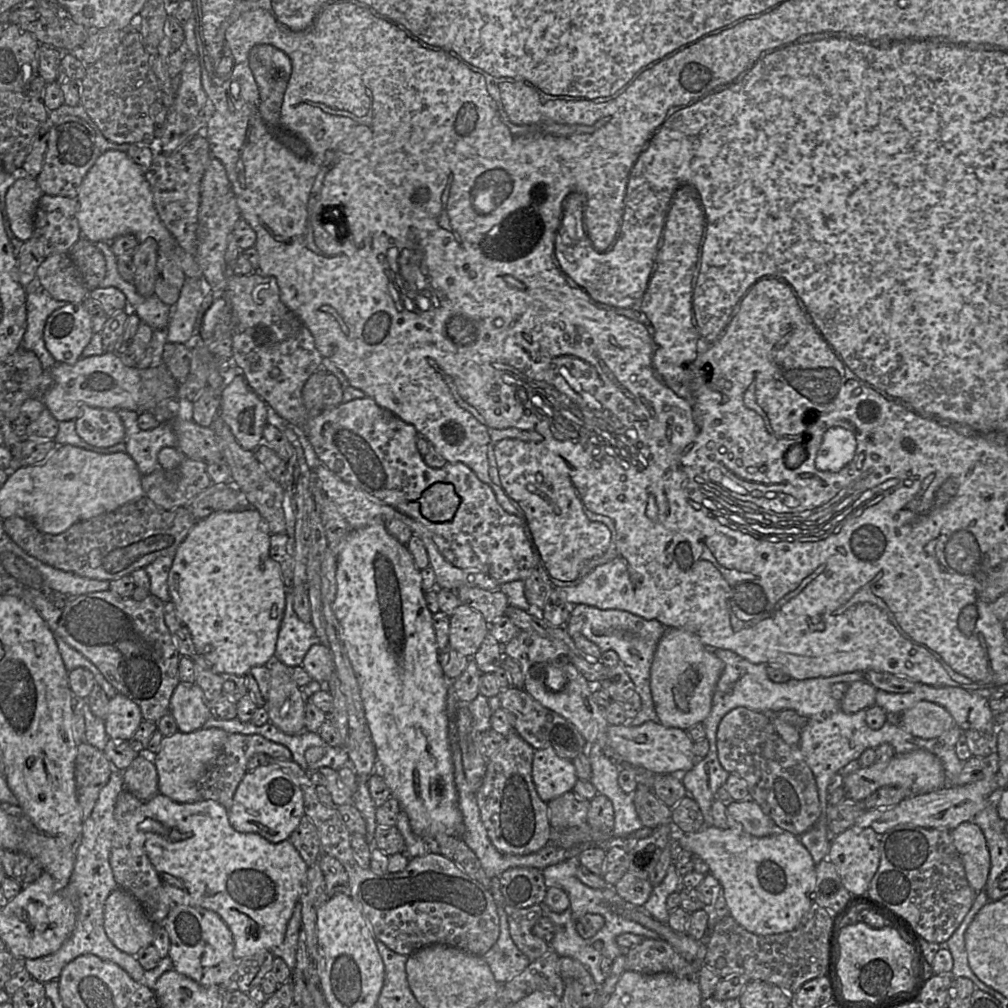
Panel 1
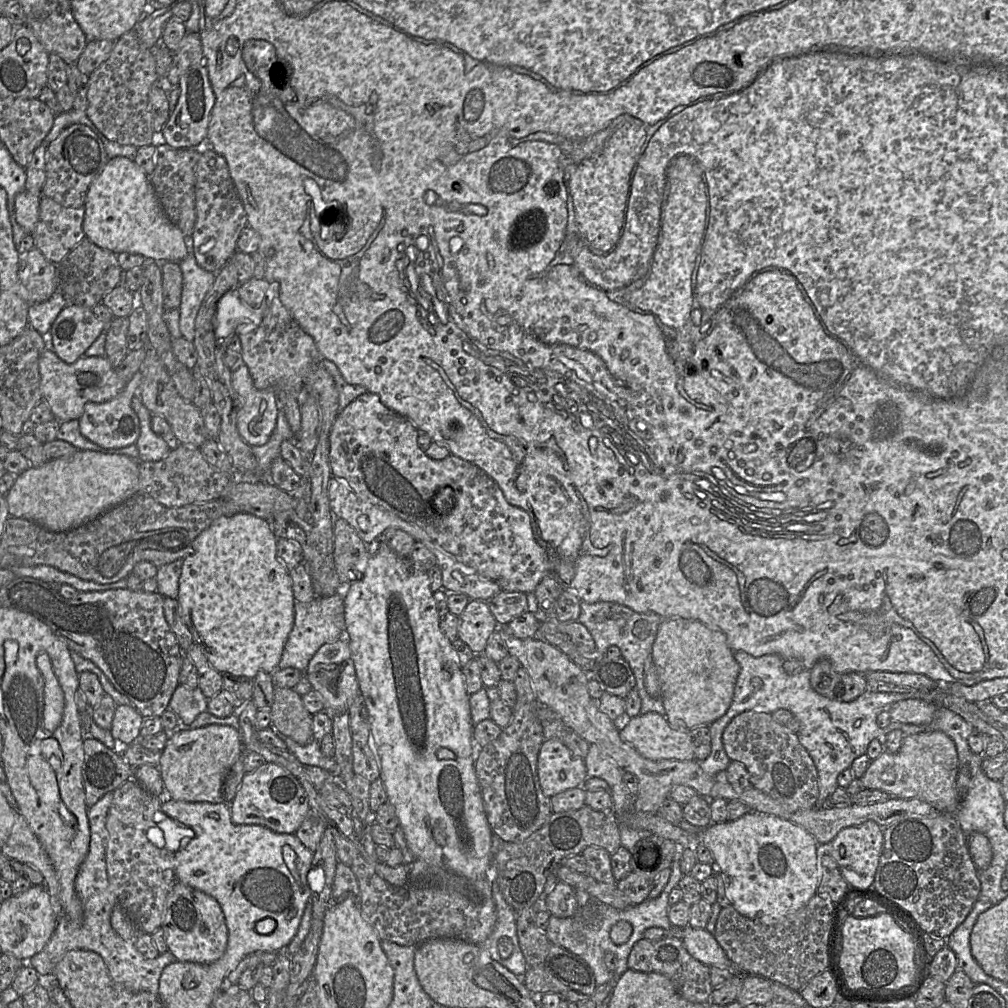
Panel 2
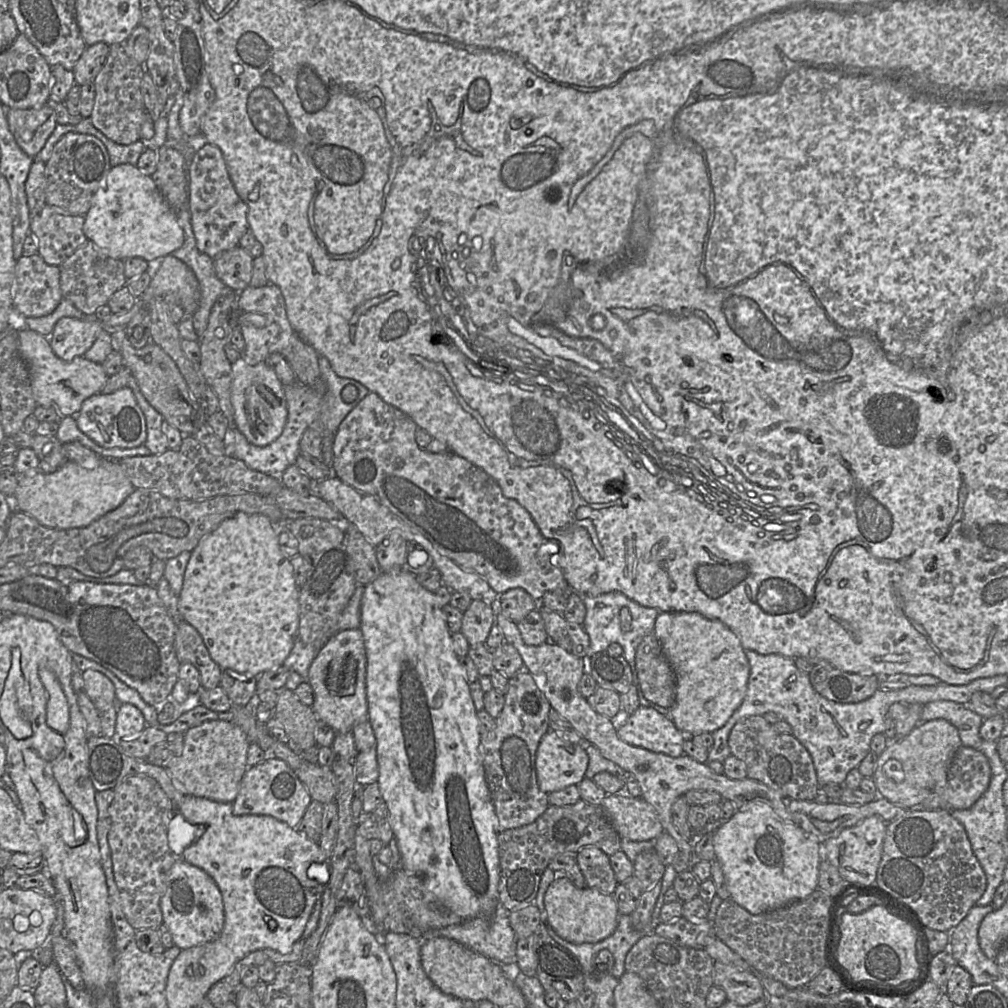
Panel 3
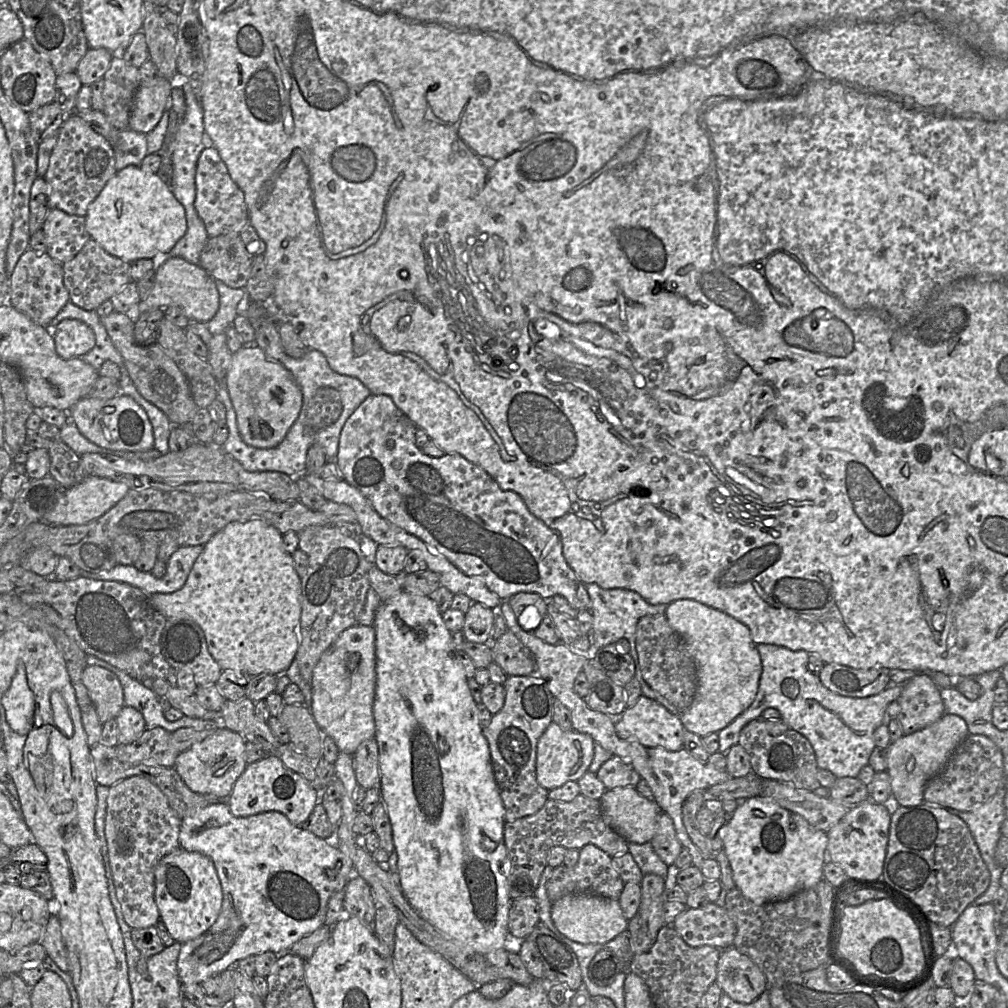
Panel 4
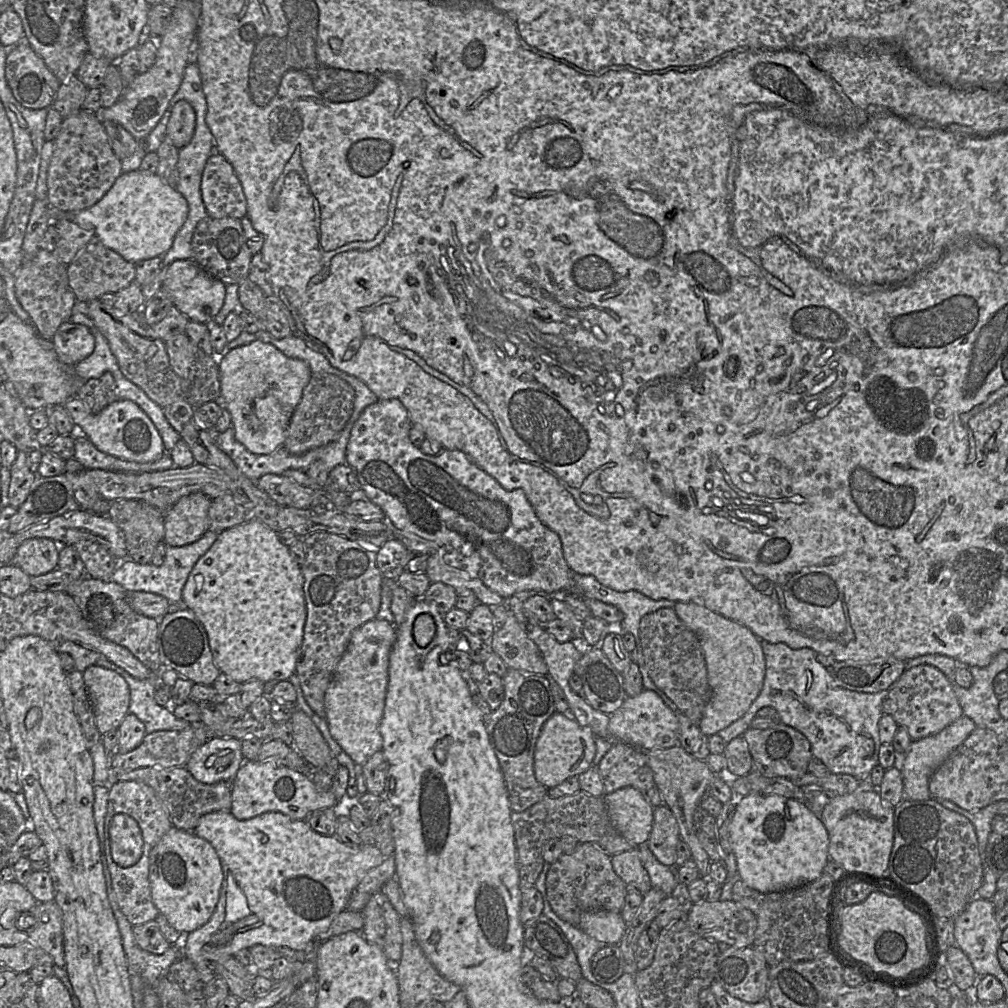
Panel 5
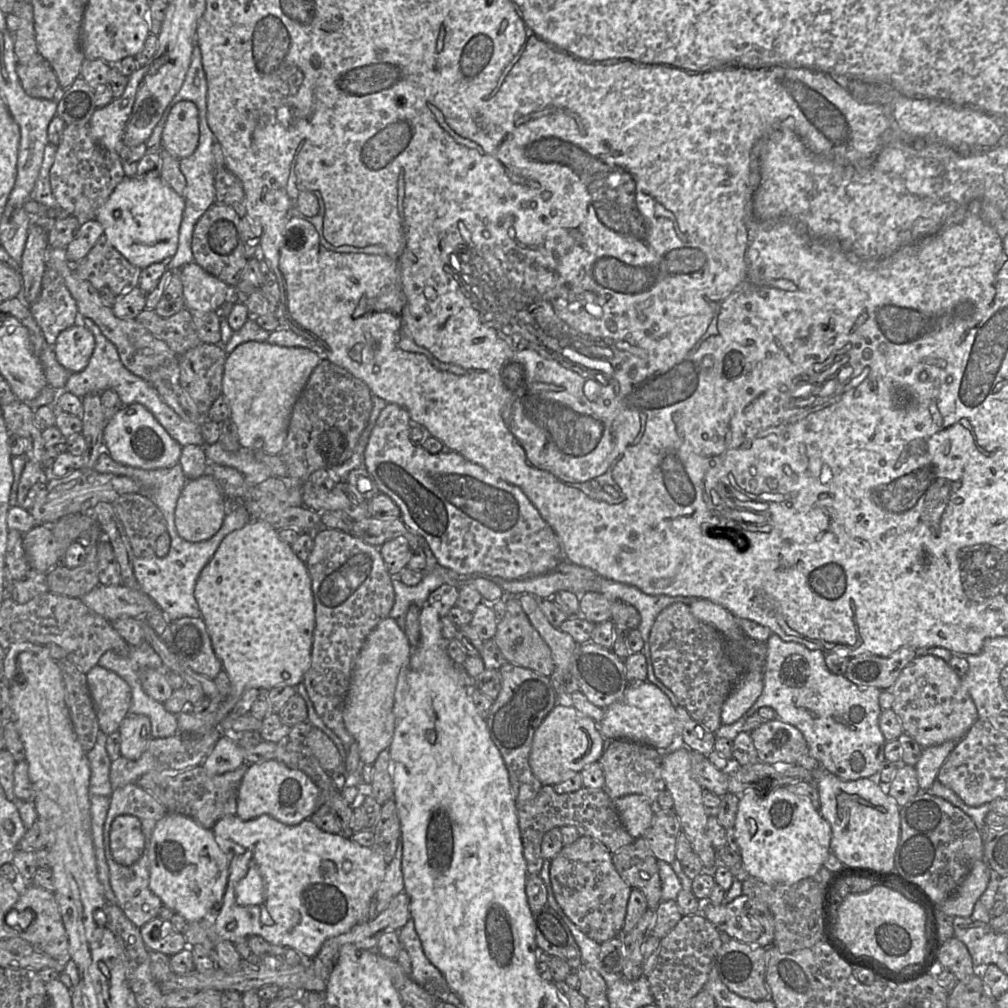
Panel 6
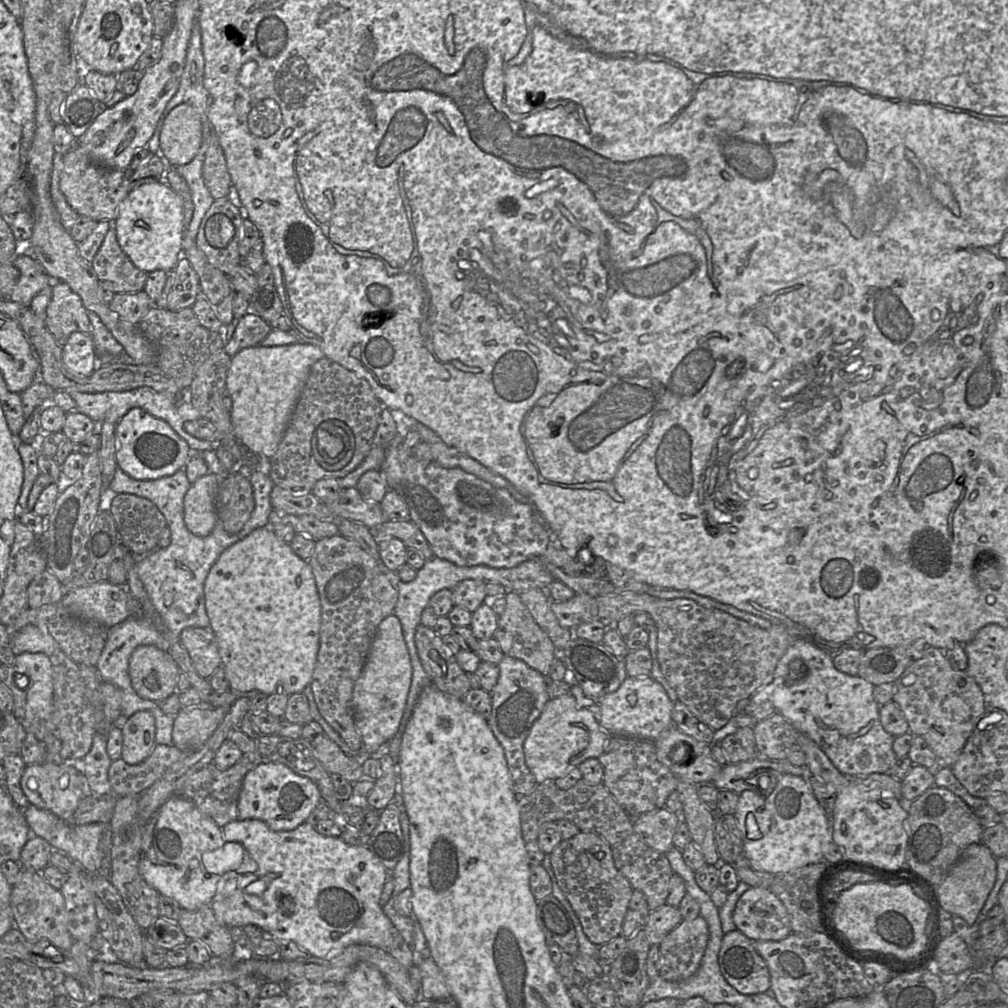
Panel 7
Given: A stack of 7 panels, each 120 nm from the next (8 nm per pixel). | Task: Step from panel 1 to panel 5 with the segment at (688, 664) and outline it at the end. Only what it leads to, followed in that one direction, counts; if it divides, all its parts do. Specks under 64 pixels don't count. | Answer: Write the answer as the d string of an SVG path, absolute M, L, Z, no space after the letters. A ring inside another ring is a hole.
M680 601L675 603L673 609L682 623L698 637L704 654L711 697L698 727L709 737L744 716L760 694L765 676L761 641L744 625L702 604Z

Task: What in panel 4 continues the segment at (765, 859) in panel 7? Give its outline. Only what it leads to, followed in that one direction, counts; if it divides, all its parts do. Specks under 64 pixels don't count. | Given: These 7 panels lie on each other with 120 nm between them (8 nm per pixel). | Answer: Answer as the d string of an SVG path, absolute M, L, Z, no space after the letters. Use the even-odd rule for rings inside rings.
M755 796L736 799L738 806L732 818L719 830L731 869L735 887L756 905L784 900L797 892L813 887L823 879L827 859L828 834L812 827L801 815L789 811L769 797Z

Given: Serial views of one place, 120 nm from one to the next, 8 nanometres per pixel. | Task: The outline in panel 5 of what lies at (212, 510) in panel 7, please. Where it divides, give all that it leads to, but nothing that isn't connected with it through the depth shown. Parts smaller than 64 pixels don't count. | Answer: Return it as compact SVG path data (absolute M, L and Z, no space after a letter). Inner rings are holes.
M200 492L181 497L165 512L164 543L180 547L202 538L209 530L208 511L211 500Z

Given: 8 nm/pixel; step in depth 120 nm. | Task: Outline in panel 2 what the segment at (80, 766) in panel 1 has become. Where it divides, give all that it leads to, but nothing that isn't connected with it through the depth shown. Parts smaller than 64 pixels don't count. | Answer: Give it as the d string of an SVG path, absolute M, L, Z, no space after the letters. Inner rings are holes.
M90 736L84 738L83 750L83 786L86 805L90 808L106 793L132 779L134 768L125 762L120 753Z

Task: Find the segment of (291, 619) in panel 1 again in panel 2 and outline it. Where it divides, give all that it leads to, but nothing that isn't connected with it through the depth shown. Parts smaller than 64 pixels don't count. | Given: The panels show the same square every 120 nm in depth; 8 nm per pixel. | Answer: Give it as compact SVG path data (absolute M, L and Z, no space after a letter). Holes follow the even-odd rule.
M346 589L332 596L315 597L312 601L294 601L294 625L285 643L278 669L296 668L305 675L309 661L322 645L345 637L344 598Z

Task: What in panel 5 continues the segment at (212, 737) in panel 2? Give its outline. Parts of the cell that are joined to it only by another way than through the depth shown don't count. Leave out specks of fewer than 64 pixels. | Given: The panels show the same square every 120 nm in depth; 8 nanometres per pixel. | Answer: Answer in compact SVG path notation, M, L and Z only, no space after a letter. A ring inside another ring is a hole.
M214 737L191 755L185 767L197 781L214 784L232 781L244 761L241 740Z

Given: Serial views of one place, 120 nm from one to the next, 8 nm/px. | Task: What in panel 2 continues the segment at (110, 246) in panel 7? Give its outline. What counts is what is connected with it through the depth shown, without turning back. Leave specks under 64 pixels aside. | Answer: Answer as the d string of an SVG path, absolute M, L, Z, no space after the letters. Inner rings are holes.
M86 237L57 267L59 290L64 295L67 304L90 309L101 303L105 295L119 285L122 276L122 268L118 263L117 254L100 248Z

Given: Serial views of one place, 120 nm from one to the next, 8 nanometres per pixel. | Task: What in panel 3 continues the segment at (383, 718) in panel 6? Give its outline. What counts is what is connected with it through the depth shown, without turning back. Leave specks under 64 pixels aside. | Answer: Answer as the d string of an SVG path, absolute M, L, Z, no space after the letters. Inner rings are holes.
M348 629L336 633L320 649L310 665L307 681L314 696L311 708L317 719L329 725L336 733L350 732L355 725L368 720L366 672L367 657L360 629Z

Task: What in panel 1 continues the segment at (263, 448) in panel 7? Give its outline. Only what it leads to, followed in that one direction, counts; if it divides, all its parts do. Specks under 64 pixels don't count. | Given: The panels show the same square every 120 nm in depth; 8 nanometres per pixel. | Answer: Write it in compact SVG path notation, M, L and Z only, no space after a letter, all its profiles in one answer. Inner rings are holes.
M238 375L221 395L219 416L230 427L238 443L247 451L255 451L264 443L263 429L268 423L269 406L250 388L244 375Z

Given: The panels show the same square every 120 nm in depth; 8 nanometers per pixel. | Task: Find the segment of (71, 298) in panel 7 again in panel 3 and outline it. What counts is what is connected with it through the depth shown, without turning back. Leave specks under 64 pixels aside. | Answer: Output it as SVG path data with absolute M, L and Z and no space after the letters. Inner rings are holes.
M38 254L23 255L16 262L13 307L24 317L43 317L51 314L63 299L58 266L47 264Z

